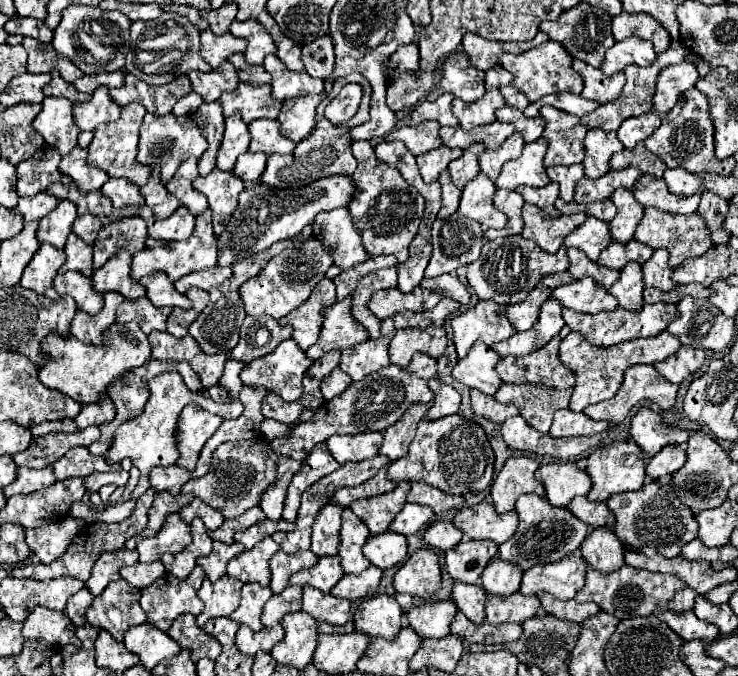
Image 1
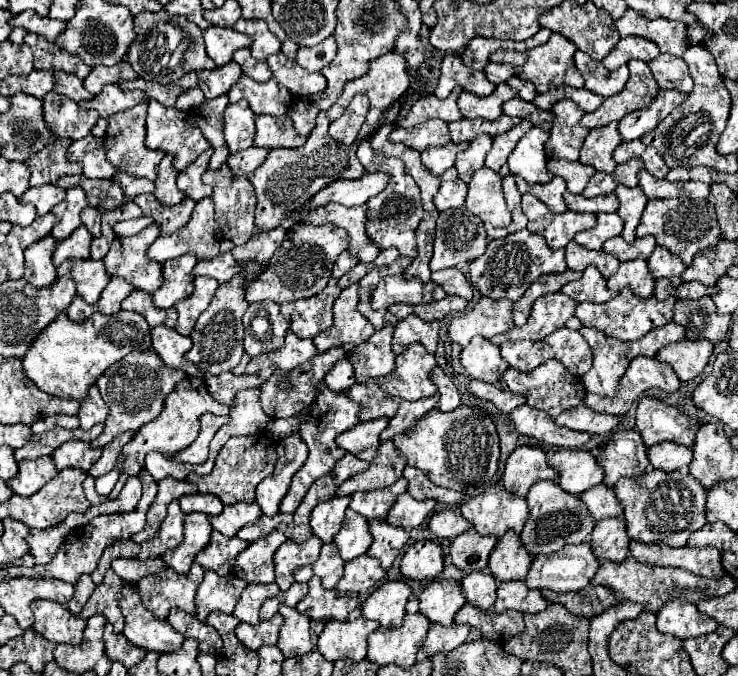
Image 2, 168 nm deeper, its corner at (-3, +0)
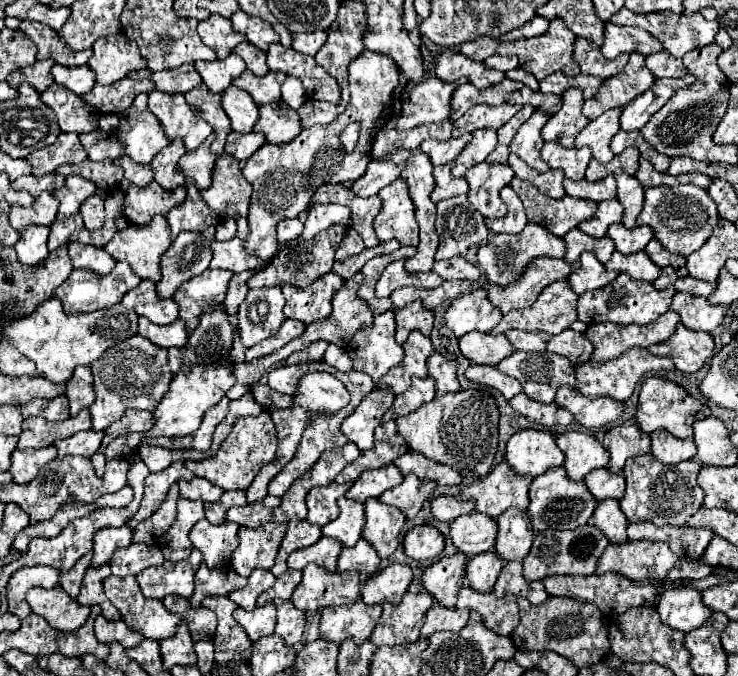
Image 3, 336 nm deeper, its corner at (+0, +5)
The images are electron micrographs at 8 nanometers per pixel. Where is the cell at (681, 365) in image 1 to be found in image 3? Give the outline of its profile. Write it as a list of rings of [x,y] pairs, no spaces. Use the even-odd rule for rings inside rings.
[[[678,323],[676,331],[664,343],[656,343],[648,347],[654,355],[672,357],[676,369],[684,373],[696,373],[708,357],[714,355],[714,339],[704,331],[690,331],[682,323]]]

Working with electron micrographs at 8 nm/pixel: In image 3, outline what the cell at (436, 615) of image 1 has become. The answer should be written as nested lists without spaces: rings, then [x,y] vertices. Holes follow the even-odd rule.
[[[454,553],[452,557],[442,557],[440,561],[432,563],[422,575],[424,589],[432,593],[442,605],[454,607],[458,589],[464,585],[466,561],[468,557],[464,553]]]

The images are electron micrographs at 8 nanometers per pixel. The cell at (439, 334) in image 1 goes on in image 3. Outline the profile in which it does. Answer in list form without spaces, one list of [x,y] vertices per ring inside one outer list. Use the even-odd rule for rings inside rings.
[[[412,301],[402,309],[396,309],[396,341],[404,343],[408,339],[408,335],[418,329],[424,335],[430,335],[432,331],[432,321],[434,321],[434,313],[424,309],[422,301]]]

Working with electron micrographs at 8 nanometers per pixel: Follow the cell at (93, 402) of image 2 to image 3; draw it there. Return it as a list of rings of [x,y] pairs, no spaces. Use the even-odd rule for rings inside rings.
[[[76,367],[72,377],[66,383],[66,393],[68,403],[70,403],[70,415],[78,415],[80,409],[90,407],[94,403],[94,389],[92,389],[92,375],[90,367]]]

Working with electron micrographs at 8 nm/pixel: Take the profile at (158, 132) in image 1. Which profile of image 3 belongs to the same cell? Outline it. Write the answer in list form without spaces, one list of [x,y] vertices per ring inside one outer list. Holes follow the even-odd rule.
[[[154,89],[150,93],[148,107],[160,119],[166,137],[180,137],[188,151],[196,149],[212,133],[212,127],[190,109],[182,93],[172,95]]]

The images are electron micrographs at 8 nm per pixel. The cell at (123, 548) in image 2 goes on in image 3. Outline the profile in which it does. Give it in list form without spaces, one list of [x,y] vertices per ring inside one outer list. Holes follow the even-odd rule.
[[[128,525],[122,527],[104,527],[94,535],[94,557],[92,567],[106,565],[118,547],[128,547],[132,543],[132,529]]]

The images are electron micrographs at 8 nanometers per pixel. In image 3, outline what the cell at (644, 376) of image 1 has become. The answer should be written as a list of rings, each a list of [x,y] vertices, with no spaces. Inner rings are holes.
[[[632,347],[628,349],[626,353],[622,353],[620,357],[616,359],[610,359],[606,363],[582,363],[576,367],[576,389],[582,391],[584,395],[588,397],[598,397],[598,395],[608,395],[612,399],[620,399],[620,401],[626,401],[632,393],[634,393],[634,387],[636,383],[648,375],[648,373],[656,373],[656,371],[670,371],[674,369],[674,363],[670,357],[658,357],[658,355],[652,355],[648,349],[642,349],[642,347]]]

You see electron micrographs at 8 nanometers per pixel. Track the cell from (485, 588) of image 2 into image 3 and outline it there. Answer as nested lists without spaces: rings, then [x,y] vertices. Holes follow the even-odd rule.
[[[494,551],[474,555],[466,565],[468,585],[482,593],[490,593],[494,589],[494,583],[498,579],[502,567],[504,567],[504,561]]]

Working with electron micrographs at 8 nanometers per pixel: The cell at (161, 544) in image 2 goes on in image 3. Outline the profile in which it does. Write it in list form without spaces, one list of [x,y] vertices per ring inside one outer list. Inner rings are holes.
[[[174,483],[174,487],[170,487],[170,491],[168,491],[166,499],[162,501],[162,505],[158,507],[158,511],[154,511],[148,519],[138,523],[138,527],[134,529],[132,541],[134,543],[156,543],[156,539],[162,537],[176,519],[178,497],[180,497],[178,483]]]

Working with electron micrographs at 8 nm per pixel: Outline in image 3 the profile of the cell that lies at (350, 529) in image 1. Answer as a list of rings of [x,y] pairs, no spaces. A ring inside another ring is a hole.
[[[340,497],[338,507],[340,507],[340,515],[322,527],[322,535],[340,539],[344,547],[354,547],[354,543],[358,543],[358,539],[362,537],[364,505],[348,497]]]

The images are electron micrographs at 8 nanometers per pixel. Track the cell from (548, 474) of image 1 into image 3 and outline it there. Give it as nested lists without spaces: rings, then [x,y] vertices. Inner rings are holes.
[[[566,431],[558,435],[556,443],[566,455],[564,469],[574,481],[582,481],[592,469],[608,465],[608,451],[594,435],[582,431]]]

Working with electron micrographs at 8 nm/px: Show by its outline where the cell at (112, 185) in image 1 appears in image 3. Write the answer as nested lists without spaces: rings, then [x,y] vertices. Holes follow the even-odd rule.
[[[122,155],[118,157],[114,163],[118,163],[122,169],[124,169],[124,177],[138,185],[138,187],[146,187],[152,179],[154,179],[154,173],[150,169],[150,165],[138,165],[138,163],[132,163],[132,159],[128,155]]]

